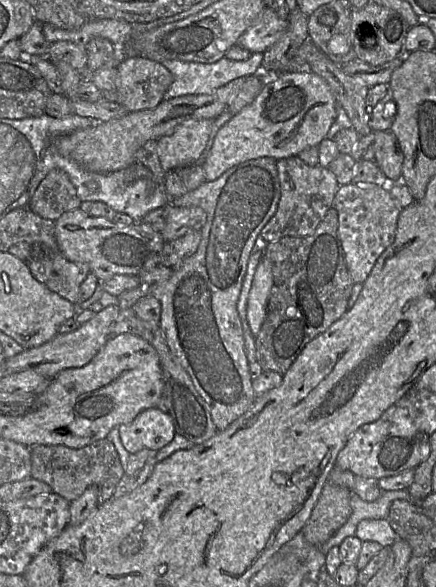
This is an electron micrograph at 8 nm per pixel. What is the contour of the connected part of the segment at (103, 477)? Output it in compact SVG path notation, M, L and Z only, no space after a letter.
M107 438L96 440L81 448L61 444L39 444L31 448L31 477L47 483L52 492L69 502L78 498L89 486L97 485L99 504L113 496L114 490L125 473L114 444Z

